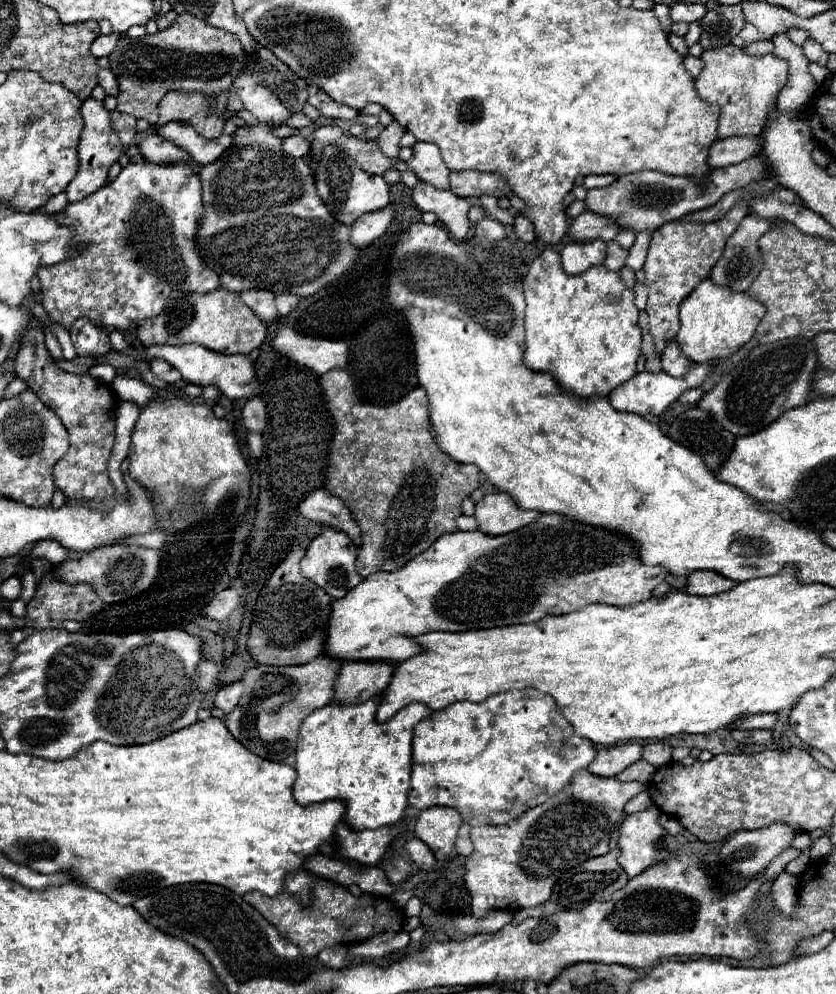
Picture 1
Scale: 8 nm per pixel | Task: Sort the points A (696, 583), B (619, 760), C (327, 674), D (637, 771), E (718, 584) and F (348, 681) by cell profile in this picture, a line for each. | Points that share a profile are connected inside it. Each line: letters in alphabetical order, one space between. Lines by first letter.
A E
B
C
D
F

